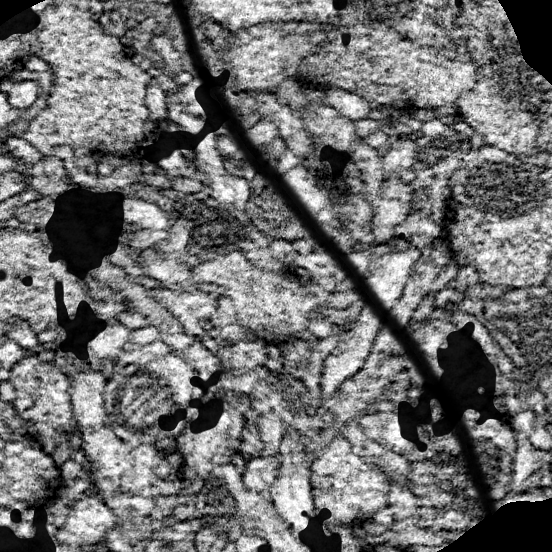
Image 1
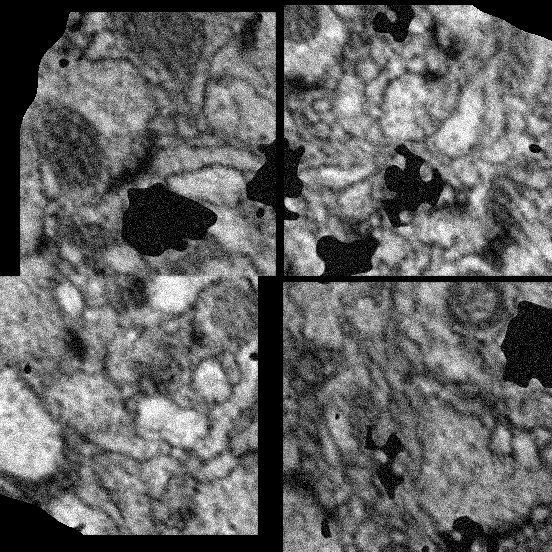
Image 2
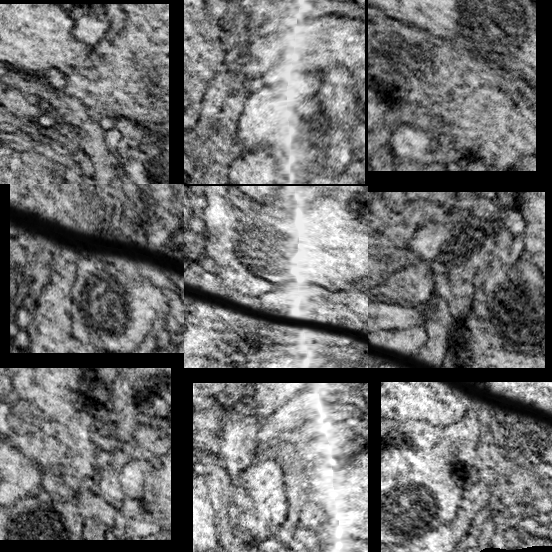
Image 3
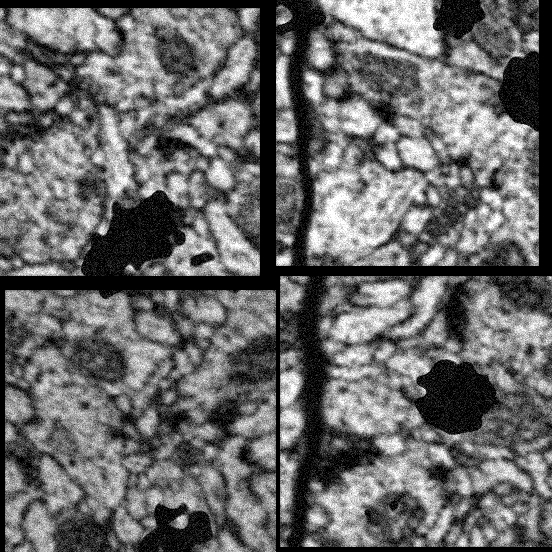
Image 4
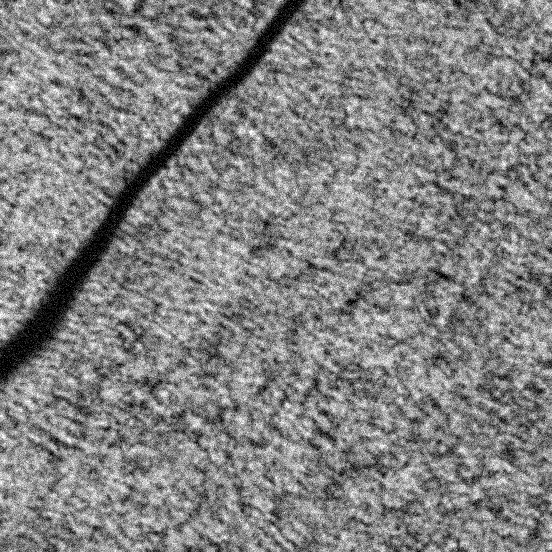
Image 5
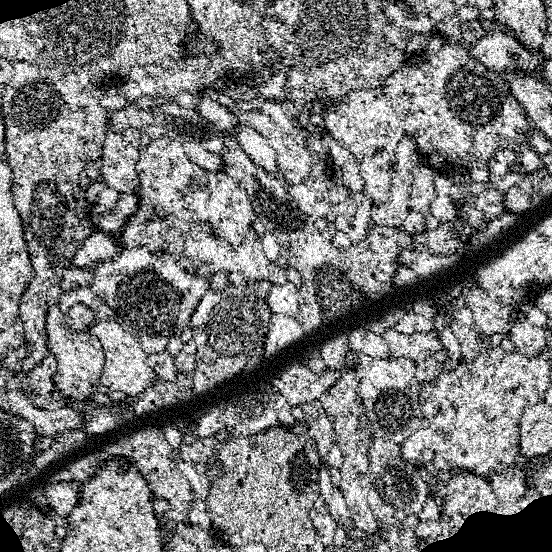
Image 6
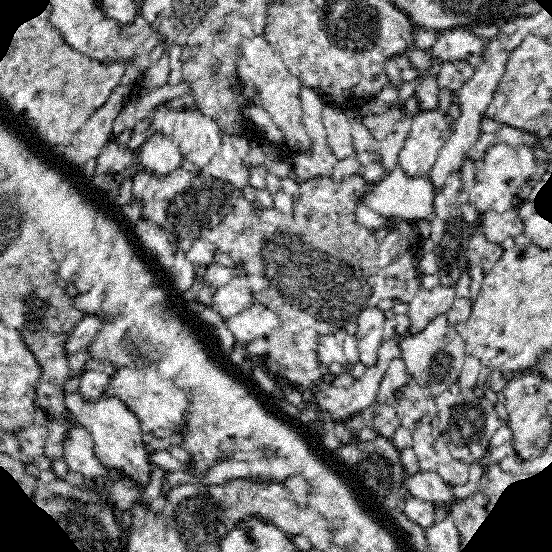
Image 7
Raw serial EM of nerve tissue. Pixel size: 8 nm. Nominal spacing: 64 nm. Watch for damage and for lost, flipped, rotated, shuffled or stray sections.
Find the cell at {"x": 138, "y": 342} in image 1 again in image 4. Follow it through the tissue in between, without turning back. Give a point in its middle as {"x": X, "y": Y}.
{"x": 150, "y": 326}

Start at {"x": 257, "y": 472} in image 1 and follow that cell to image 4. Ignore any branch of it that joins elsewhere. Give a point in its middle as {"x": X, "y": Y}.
{"x": 160, "y": 474}

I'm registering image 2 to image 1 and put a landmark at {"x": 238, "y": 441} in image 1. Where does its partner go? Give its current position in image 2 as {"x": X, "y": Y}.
{"x": 448, "y": 206}

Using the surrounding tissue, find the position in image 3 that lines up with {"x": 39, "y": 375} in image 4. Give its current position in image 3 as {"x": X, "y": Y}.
{"x": 42, "y": 324}

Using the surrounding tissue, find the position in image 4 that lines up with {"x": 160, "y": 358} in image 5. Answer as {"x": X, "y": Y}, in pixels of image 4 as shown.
{"x": 182, "y": 396}

